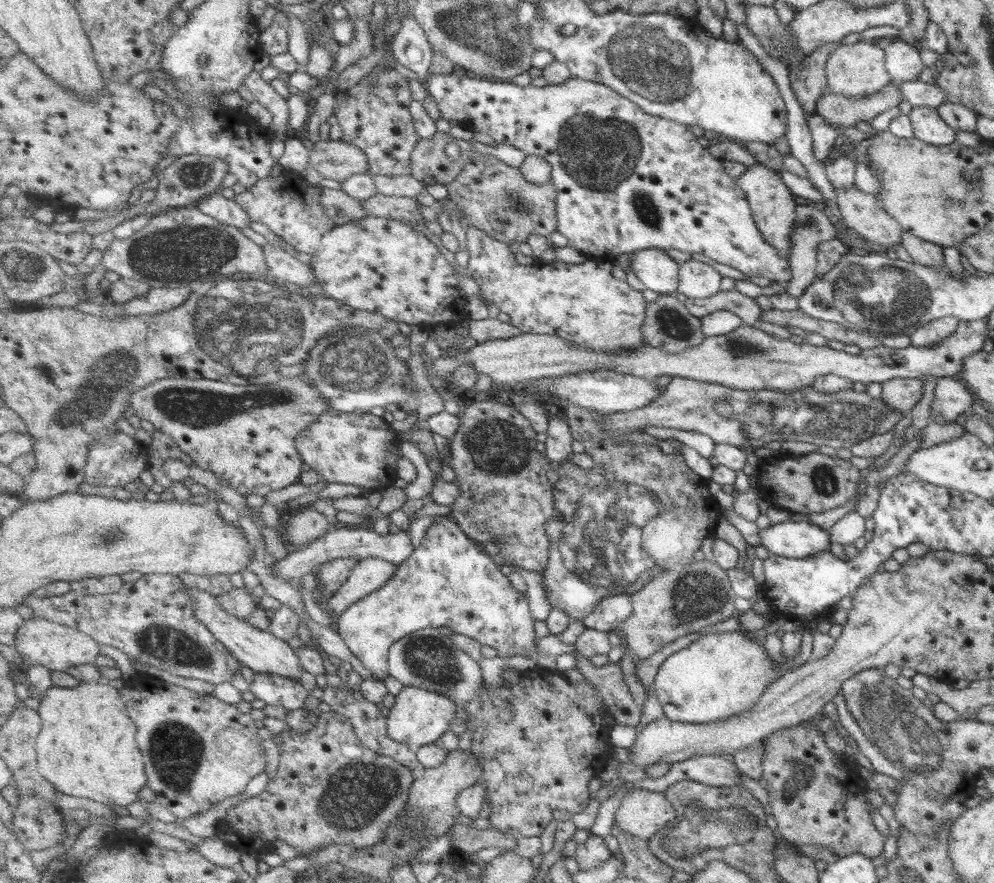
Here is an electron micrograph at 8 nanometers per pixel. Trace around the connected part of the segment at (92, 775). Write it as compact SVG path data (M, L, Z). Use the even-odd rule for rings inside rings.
M81 681L80 686L76 688L62 688L54 685L47 695L42 698L39 707L41 717L43 718L43 730L37 741L37 751L39 754L39 769L40 772L48 779L58 790L70 796L79 796L80 798L89 798L98 802L106 804L108 807L125 806L128 807L134 804L141 798L142 789L149 784L149 776L147 773L147 766L145 763L145 753L141 749L138 742L138 726L130 717L129 705L125 703L124 692L118 690L114 686L108 685L108 682L92 683Z

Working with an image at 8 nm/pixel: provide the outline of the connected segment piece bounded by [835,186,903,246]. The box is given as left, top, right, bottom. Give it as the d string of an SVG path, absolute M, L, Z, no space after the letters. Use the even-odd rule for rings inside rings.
M855 186L836 189L836 202L845 225L865 241L884 246L902 242L901 226L878 202L876 196L858 190Z

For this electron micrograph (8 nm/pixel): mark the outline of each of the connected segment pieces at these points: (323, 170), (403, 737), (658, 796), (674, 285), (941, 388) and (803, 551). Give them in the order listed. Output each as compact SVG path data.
M328 140L312 146L311 167L326 179L344 184L352 176L370 173L368 154L348 142Z
M406 686L397 696L396 706L389 716L390 737L409 744L415 749L434 744L436 740L442 739L451 731L454 718L458 716L458 707L459 704L451 696L426 688Z
M633 789L622 801L615 822L638 838L649 840L664 826L680 819L675 804L663 792Z
M658 248L646 249L632 254L630 258L633 259L631 268L633 268L634 274L638 276L647 288L661 295L674 295L678 293L681 287L681 265L666 250Z
M938 377L931 402L932 412L953 422L961 413L971 409L973 399L976 398L959 377Z
M789 519L759 532L760 544L778 556L803 559L830 550L829 531L810 522Z

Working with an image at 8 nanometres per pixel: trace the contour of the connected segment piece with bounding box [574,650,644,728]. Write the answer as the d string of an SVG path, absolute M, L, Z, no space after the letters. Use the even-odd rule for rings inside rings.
M576 650L574 656L578 658L578 669L601 691L616 723L637 728L640 722L642 722L644 712L640 704L634 700L632 692L630 692L630 686L626 682L622 664L612 664L610 662L606 667L602 668L597 668L589 664L581 666L581 662L585 661L582 653Z

